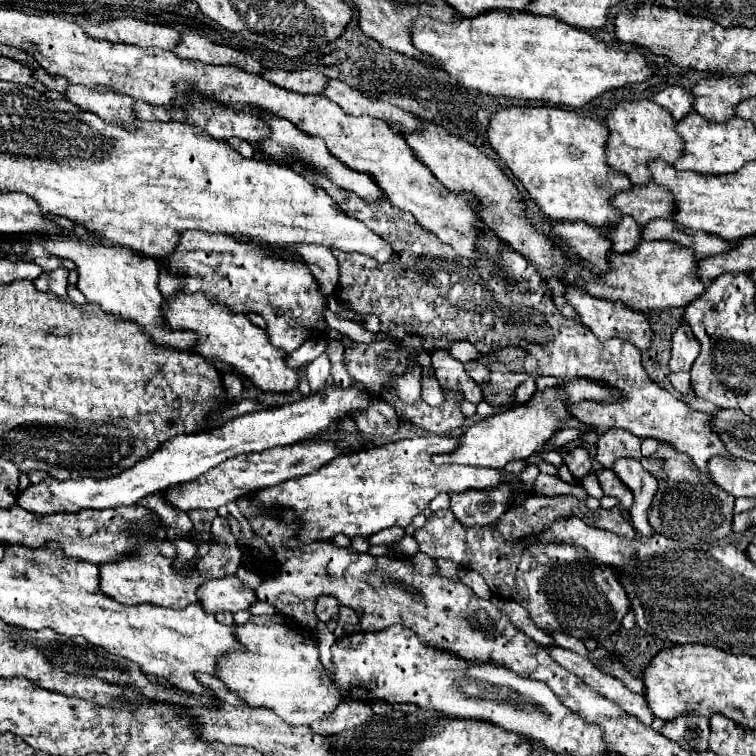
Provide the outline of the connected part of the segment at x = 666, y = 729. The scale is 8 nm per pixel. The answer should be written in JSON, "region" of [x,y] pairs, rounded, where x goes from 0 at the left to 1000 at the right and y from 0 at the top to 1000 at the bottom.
{"region":[[[898,947],[893,952],[880,955],[874,971],[909,989],[911,995],[935,992],[938,979],[938,950],[935,947]]]}

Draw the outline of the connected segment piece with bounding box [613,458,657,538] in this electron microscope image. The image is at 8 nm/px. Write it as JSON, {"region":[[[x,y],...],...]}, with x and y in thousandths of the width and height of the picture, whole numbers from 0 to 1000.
{"region":[[[819,606],[811,622],[827,638],[827,643],[837,651],[837,667],[832,672],[832,680],[843,706],[851,712],[866,706],[866,701],[857,690],[856,672],[869,651],[869,635],[858,624],[853,624],[851,616],[837,606]]]}

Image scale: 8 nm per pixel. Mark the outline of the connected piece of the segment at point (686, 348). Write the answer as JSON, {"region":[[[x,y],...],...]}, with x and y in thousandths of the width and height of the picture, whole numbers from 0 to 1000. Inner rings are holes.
{"region":[[[901,429],[888,447],[888,476],[885,476],[888,492],[911,492],[922,468],[925,452],[919,450],[914,434],[909,429]]]}

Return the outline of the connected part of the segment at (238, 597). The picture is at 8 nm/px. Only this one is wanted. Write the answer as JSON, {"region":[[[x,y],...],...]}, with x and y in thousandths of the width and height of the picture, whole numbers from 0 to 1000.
{"region":[[[298,762],[295,767],[276,767],[261,778],[263,799],[271,810],[316,810],[340,796],[337,783],[327,778],[313,762]]]}

